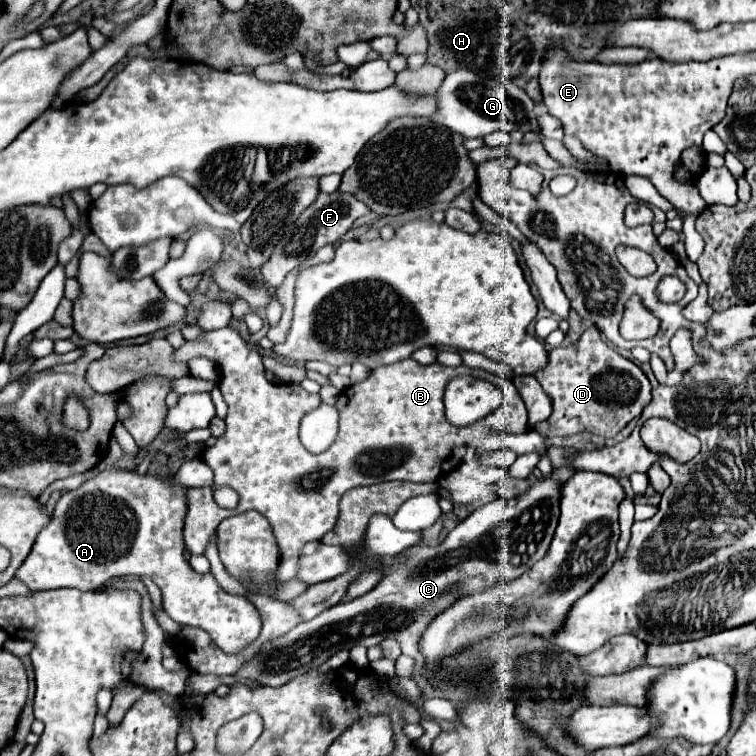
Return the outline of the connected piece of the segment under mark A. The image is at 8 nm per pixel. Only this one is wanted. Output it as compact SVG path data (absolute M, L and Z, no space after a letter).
M104 469L100 471L100 475L88 479L78 489L64 493L60 497L48 527L42 529L40 535L36 537L36 545L30 551L28 559L22 563L22 567L16 571L16 577L22 583L26 583L30 591L60 589L60 587L94 591L114 577L124 577L124 575L150 577L160 587L164 611L174 621L208 631L214 643L226 653L232 655L240 653L250 643L254 643L260 635L258 611L248 599L226 593L210 573L200 575L190 567L190 563L184 557L184 541L182 541L186 511L188 511L186 487L178 485L174 477Z

